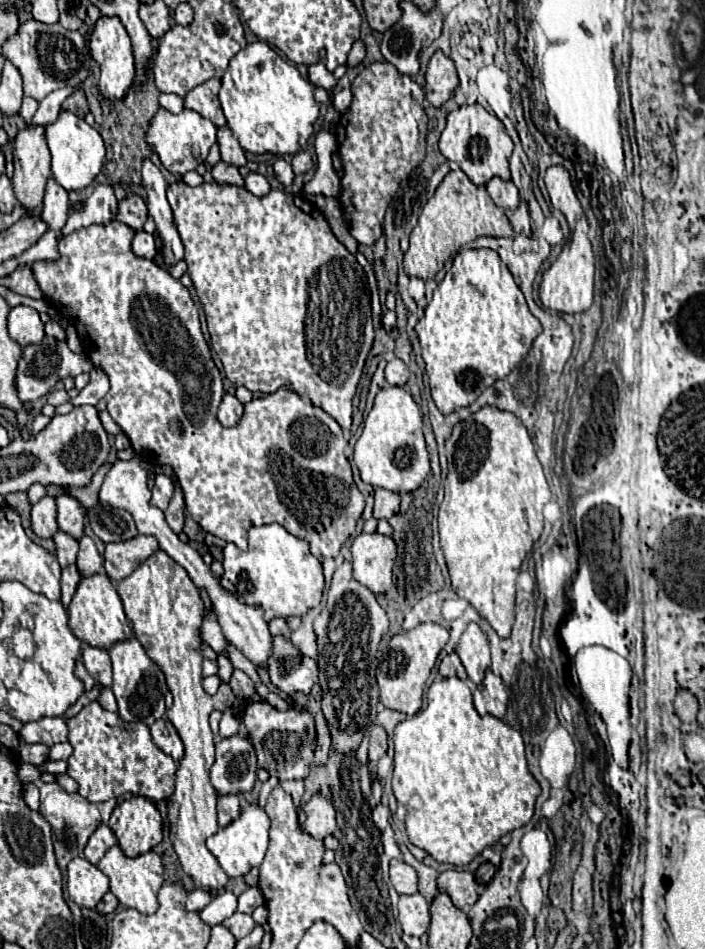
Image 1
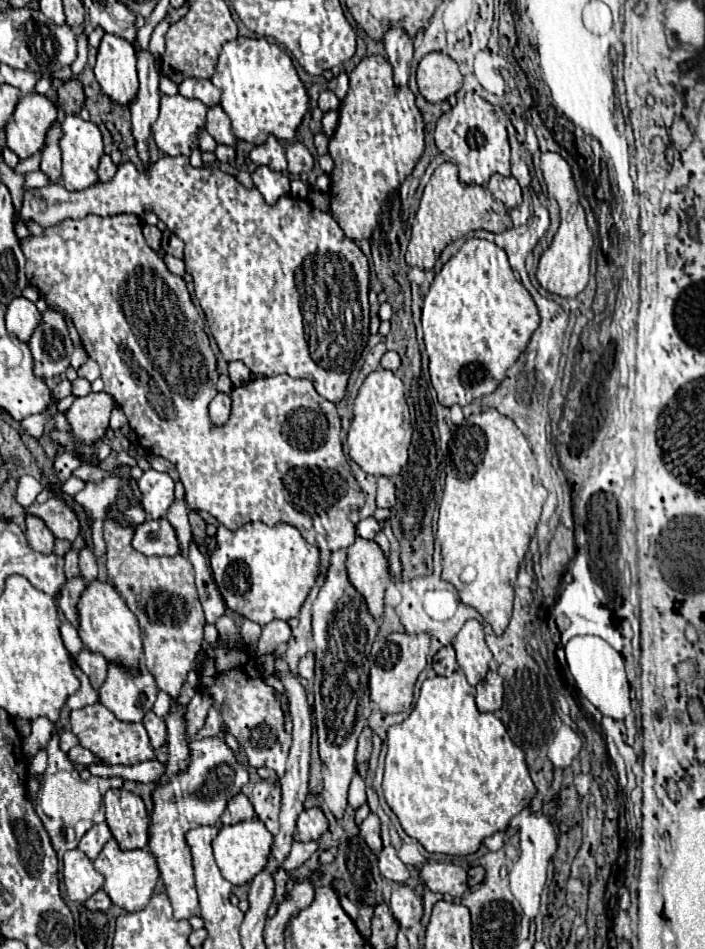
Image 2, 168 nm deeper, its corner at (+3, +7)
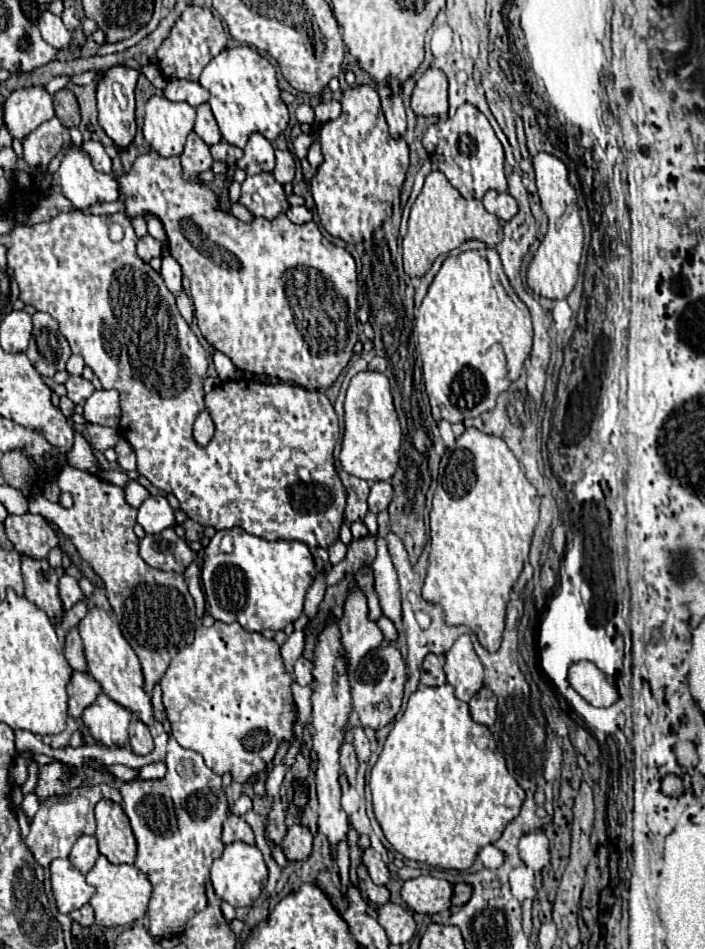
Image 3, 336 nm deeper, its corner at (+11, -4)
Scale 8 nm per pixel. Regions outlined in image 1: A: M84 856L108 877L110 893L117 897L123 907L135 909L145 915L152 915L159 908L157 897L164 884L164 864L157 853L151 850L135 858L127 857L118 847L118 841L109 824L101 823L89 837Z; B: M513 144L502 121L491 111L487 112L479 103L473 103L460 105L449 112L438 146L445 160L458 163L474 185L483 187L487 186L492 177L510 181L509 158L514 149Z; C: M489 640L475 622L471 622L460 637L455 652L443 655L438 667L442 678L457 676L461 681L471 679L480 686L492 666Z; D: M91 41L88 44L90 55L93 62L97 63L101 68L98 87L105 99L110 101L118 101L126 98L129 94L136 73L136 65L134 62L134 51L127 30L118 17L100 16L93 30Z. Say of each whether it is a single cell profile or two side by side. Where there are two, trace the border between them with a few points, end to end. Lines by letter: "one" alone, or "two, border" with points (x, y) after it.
A: two, border (117, 844), (113, 844), (104, 853), (97, 865)
B: one
C: two, border (455, 651), (462, 665), (468, 678)
D: one

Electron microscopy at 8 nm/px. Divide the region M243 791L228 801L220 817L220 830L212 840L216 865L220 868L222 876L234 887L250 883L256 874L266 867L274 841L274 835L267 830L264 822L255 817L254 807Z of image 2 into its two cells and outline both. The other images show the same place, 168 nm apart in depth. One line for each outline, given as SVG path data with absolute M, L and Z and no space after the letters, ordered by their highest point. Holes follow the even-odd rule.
M241 790L228 801L220 817L220 825L228 826L242 822L243 820L252 820L252 818L255 818L254 807L252 807L249 798L243 794L243 791Z
M258 817L228 826L220 825L218 834L212 840L212 849L222 876L234 887L250 883L266 867L273 841L274 835Z

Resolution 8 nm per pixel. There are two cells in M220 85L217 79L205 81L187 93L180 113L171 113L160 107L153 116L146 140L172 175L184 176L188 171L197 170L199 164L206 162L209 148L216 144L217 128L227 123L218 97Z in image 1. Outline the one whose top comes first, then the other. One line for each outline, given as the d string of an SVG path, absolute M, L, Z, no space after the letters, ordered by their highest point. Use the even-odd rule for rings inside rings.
M211 79L202 85L197 85L184 97L184 108L197 111L218 128L224 127L227 123L218 97L220 85L220 80Z
M160 107L153 116L146 136L161 164L176 176L184 176L188 171L197 170L197 166L206 162L209 148L216 144L217 128L197 111L183 108L180 113L171 113Z

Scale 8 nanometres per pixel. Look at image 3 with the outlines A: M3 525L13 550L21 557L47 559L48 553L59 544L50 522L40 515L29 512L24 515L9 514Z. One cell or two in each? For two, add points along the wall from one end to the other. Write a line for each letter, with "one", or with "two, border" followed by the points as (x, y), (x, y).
A: one

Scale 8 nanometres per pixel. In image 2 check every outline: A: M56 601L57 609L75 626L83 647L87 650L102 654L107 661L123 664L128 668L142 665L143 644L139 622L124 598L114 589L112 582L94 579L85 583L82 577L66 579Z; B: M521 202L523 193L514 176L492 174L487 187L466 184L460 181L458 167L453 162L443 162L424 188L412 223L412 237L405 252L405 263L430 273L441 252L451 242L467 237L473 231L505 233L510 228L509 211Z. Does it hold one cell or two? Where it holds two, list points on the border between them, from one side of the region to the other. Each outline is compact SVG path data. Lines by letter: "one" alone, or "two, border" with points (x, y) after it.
A: two, border (87, 583), (75, 606), (78, 622), (77, 629)
B: two, border (487, 187), (488, 191), (508, 211)

